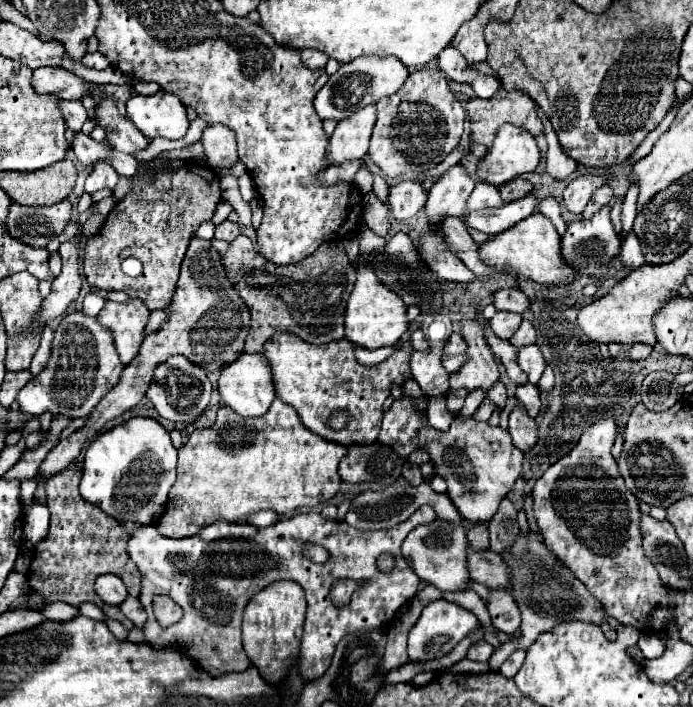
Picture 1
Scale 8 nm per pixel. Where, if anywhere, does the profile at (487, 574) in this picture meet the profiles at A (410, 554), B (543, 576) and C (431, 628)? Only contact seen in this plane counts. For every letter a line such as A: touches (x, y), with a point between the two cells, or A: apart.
A: touches (466, 561)
B: touches (507, 569)
C: apart

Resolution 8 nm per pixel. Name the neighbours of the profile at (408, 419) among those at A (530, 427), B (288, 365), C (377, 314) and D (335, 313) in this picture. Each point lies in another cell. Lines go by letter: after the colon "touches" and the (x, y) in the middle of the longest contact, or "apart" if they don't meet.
A: touches (513, 443)
B: touches (380, 427)
C: apart
D: apart

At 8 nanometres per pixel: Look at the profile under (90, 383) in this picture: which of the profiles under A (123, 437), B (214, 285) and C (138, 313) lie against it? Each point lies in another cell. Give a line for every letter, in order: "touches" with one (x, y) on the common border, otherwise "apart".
A: apart
B: touches (108, 392)
C: touches (112, 340)

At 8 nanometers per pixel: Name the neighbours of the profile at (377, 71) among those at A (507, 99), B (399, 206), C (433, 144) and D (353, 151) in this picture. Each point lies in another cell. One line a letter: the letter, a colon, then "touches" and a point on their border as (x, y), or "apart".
A: apart
B: apart
C: touches (394, 92)
D: touches (355, 112)

